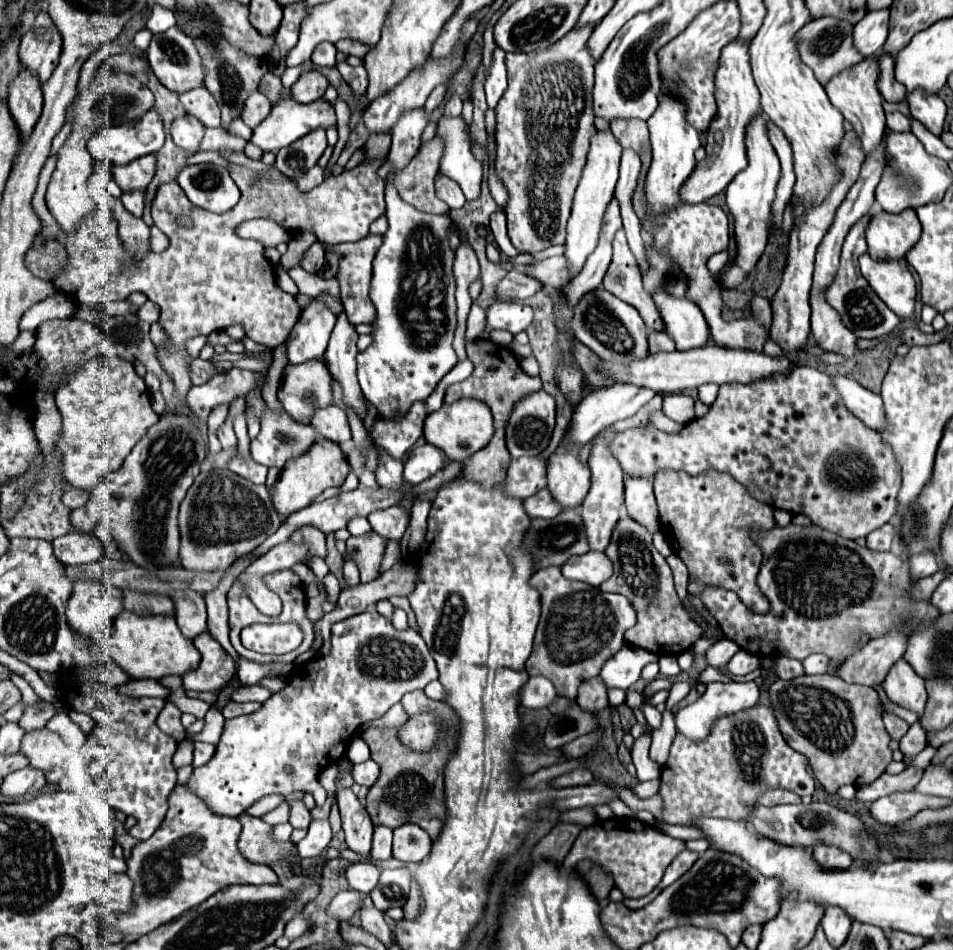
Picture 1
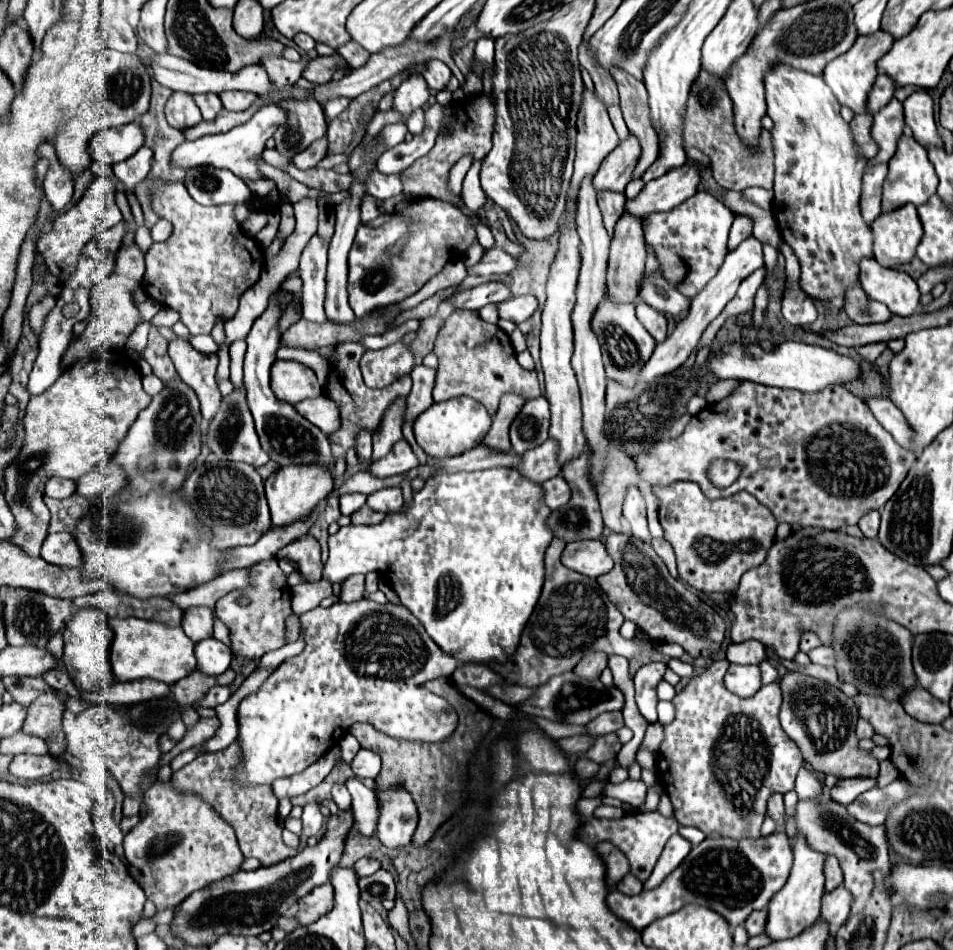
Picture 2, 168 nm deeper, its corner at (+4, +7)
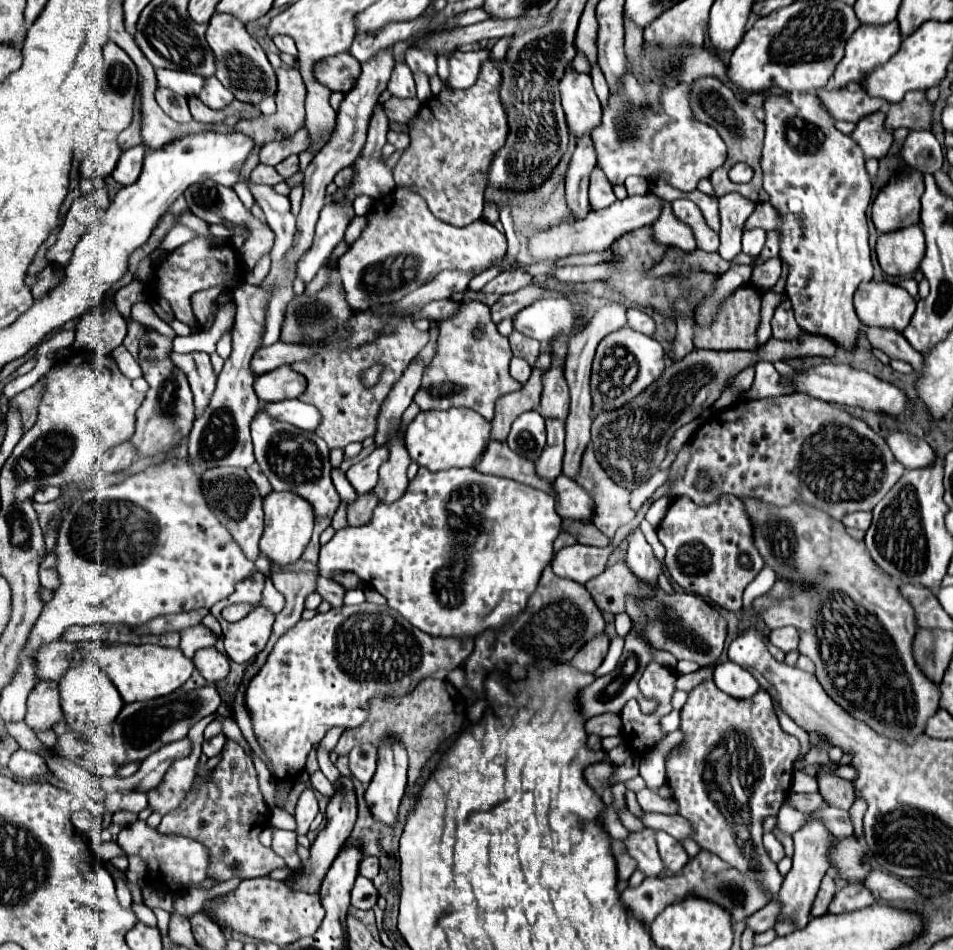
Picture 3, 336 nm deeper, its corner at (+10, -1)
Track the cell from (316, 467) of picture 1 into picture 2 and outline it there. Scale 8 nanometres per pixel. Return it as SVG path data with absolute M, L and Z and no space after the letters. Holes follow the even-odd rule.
M308 463L308 465L290 465L278 469L278 473L272 473L266 479L266 497L272 513L272 525L280 523L292 523L292 519L304 519L320 499L324 499L334 489L332 473L320 465L320 463Z

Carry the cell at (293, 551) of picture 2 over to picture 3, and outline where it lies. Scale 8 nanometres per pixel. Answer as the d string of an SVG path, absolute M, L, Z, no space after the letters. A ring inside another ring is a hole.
M274 573L272 575L274 587L284 595L286 605L284 609L276 615L274 621L274 633L270 635L266 647L262 653L256 655L256 659L248 665L248 669L244 671L244 679L242 685L248 685L248 681L256 675L256 671L262 667L262 663L266 661L266 655L272 651L274 643L278 641L278 637L282 637L290 627L294 627L300 621L300 615L304 611L304 599L314 591L316 587L316 575L314 573Z

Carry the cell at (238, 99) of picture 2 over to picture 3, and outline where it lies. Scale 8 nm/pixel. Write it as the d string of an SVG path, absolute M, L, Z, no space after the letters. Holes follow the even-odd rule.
M208 77L204 81L206 83L204 83L198 99L204 105L208 105L210 109L222 109L222 107L226 107L226 103L232 103L234 101L234 95L226 87L222 87L216 77Z

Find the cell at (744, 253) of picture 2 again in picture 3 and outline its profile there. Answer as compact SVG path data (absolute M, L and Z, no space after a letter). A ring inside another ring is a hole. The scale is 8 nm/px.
M754 227L742 233L742 251L752 257L760 255L760 251L764 249L764 243L766 243L766 231L760 227Z

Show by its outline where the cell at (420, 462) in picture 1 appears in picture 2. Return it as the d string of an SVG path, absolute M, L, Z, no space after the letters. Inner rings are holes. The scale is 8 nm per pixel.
M398 441L396 447L392 447L392 455L386 455L384 459L380 459L380 463L370 463L370 471L374 475L380 477L388 477L388 475L400 475L404 471L410 471L414 467L418 467L418 457L414 455L412 447L408 445L408 441Z

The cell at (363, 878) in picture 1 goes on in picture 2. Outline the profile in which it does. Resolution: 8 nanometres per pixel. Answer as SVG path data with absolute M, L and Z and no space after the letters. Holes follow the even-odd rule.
M360 859L354 863L354 871L358 877L366 877L366 875L372 875L380 869L380 863L376 859Z

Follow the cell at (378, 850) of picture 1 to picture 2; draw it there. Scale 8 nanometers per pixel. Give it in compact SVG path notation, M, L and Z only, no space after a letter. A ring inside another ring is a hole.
M350 777L346 781L346 787L352 795L352 815L354 815L354 825L364 837L372 837L378 827L378 817L380 817L380 807L376 793L362 785L356 777Z

